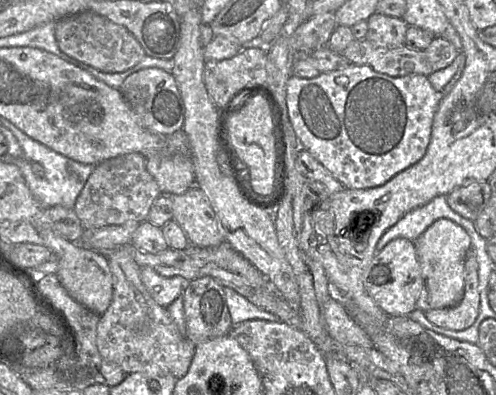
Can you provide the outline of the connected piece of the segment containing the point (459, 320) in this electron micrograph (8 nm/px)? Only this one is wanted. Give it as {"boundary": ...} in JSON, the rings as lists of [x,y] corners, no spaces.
{"boundary":[[[472,248],[468,250],[464,261],[464,282],[464,296],[461,302],[453,307],[426,311],[425,315],[430,322],[451,330],[463,330],[473,325],[478,317],[478,263]]]}

